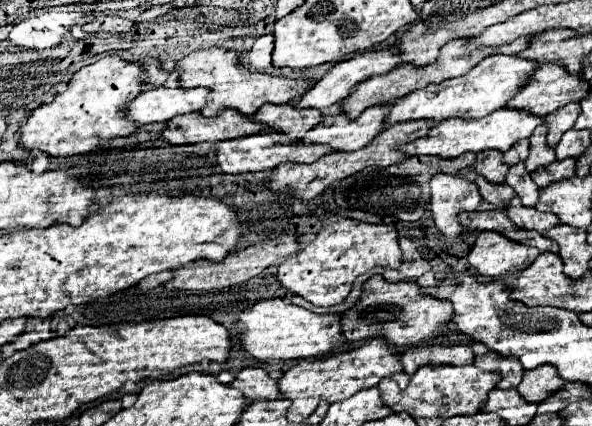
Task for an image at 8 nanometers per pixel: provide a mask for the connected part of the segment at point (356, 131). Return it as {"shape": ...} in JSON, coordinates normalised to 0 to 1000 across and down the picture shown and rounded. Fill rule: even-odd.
{"shape":[[[660,242],[637,246],[630,256],[620,256],[610,265],[606,279],[593,284],[583,270],[563,270],[549,275],[535,298],[519,308],[505,331],[508,336],[549,336],[559,345],[559,354],[603,354],[613,340],[620,340],[647,293],[647,279],[654,275],[660,256]]]}

